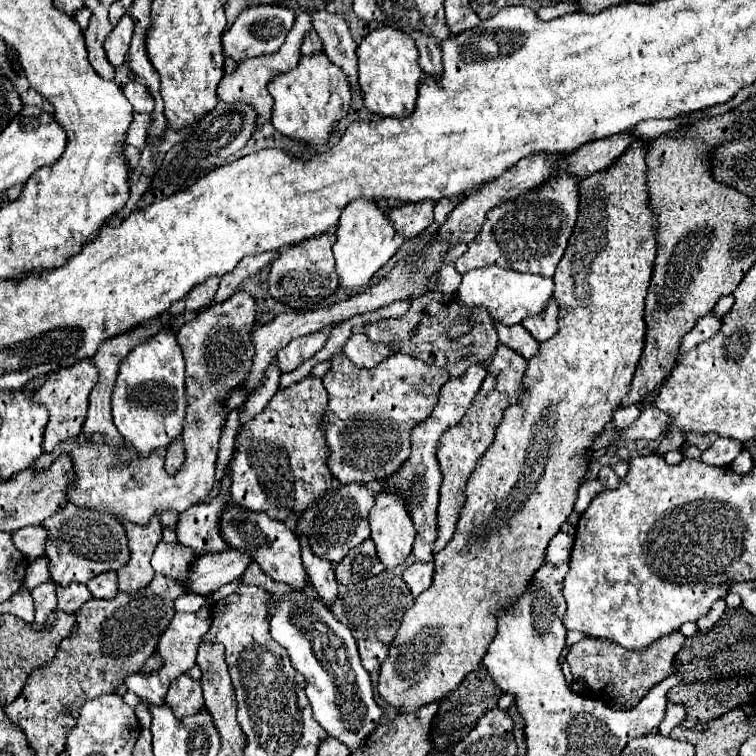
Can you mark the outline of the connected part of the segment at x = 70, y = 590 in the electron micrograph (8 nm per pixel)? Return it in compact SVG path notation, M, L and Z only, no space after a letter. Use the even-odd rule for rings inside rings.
M70 583L68 587L56 585L56 595L58 595L58 609L66 613L76 613L92 597L88 587L80 583Z

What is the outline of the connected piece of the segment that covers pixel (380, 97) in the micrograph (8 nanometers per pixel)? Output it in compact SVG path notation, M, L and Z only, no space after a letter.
M382 27L368 33L356 49L358 55L358 83L364 97L364 107L380 117L412 115L422 71L418 67L418 51L414 41L392 27Z

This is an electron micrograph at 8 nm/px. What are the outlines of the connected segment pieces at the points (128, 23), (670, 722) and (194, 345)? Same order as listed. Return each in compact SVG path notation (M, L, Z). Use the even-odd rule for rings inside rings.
M124 15L118 25L110 31L110 35L104 41L104 49L106 49L106 57L114 67L124 65L126 61L126 53L130 47L130 39L132 39L132 29L134 29L134 21L130 15Z
M667 703L666 719L660 723L660 733L662 735L670 735L670 731L674 727L681 724L686 718L686 710L684 706L675 703Z
M234 293L230 299L226 299L224 303L216 303L204 311L200 311L200 315L196 315L194 319L186 321L176 339L182 347L184 359L186 359L186 417L184 417L184 431L182 431L182 445L186 451L186 461L182 463L182 467L178 469L176 475L168 475L164 471L164 451L152 451L152 455L148 457L138 457L136 451L132 451L132 447L120 447L120 451L112 451L112 447L108 447L104 443L104 435L92 435L92 439L88 439L84 433L62 441L56 451L52 453L42 453L40 459L36 459L36 463L32 465L34 471L42 471L48 469L54 459L60 453L68 453L72 457L74 463L74 479L70 481L68 489L66 489L66 503L84 507L84 509L92 509L92 511L100 511L100 513L108 513L120 521L130 521L136 525L148 525L150 519L154 515L162 515L164 511L186 511L188 507L202 503L208 499L208 493L214 487L214 463L216 463L216 451L218 451L218 439L222 433L222 425L224 425L224 407L222 407L222 399L234 389L238 387L252 365L252 355L254 355L254 347L250 343L250 331L254 325L254 299L248 293Z

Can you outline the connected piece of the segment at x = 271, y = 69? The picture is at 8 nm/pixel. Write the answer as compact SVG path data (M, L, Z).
M300 13L300 15L296 17L296 23L294 23L292 31L288 33L284 45L280 47L280 51L276 51L276 53L272 53L272 55L268 55L268 57L262 55L262 57L254 57L254 59L244 59L244 61L240 61L240 63L238 63L238 69L236 69L232 75L224 75L224 79L220 81L220 85L218 85L218 99L222 99L224 103L246 101L246 103L250 103L250 105L256 109L256 113L258 113L258 121L256 121L256 123L258 123L258 125L262 125L264 121L268 121L268 119L270 119L270 113L272 113L272 103L274 103L274 99L272 99L272 95L268 93L266 85L268 85L270 77L274 77L276 73L284 73L284 71L290 71L292 67L296 67L296 63L298 63L298 59L300 59L302 37L312 29L310 21L312 21L312 19L310 19L308 13Z

